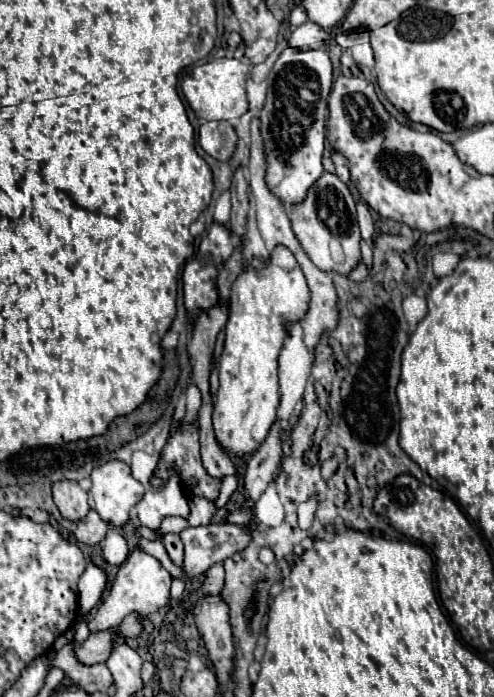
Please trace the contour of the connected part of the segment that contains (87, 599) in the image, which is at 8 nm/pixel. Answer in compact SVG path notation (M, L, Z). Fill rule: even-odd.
M90 563L78 583L78 605L82 615L88 613L100 601L104 585L106 585L106 573Z

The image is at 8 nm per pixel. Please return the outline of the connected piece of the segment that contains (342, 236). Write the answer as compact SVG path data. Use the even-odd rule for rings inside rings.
M324 171L322 177L308 189L306 199L302 203L290 205L290 225L300 241L302 249L306 255L312 259L312 263L324 271L340 271L348 275L356 263L360 261L360 229L358 229L358 219L356 219L356 205L350 195L350 189L346 183L342 183L334 173ZM336 237L342 243L344 249L344 265L334 263L330 257L330 239Z

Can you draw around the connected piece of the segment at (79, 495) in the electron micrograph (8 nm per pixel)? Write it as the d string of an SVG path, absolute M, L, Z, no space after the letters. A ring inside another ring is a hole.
M58 481L52 487L54 493L54 503L60 509L62 517L68 521L82 521L88 511L90 511L90 503L88 503L88 493L74 481Z

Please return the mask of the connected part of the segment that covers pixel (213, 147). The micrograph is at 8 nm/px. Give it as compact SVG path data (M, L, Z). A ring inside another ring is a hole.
M206 121L200 127L200 147L218 161L228 161L236 147L236 131L228 121Z

